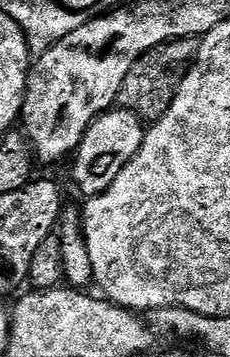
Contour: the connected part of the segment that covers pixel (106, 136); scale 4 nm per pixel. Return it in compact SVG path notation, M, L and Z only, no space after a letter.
M110 109L97 116L86 129L85 136L81 138L81 144L71 159L73 179L77 182L78 189L86 191L84 194L89 197L108 189L117 174L137 156L137 150L145 140L145 132L143 121L133 111Z

